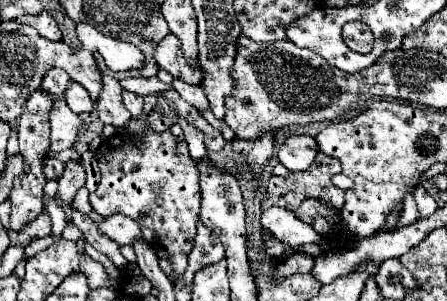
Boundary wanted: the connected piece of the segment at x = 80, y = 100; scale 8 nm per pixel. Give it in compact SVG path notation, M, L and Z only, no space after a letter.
M79 83L69 85L69 89L65 91L65 101L73 113L91 113L95 109L95 103L89 97L87 89L83 89Z

